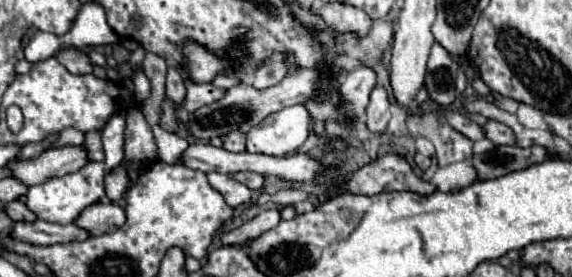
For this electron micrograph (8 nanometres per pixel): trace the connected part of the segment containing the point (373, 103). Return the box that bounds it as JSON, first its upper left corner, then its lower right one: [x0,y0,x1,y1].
[366,87,390,131]

